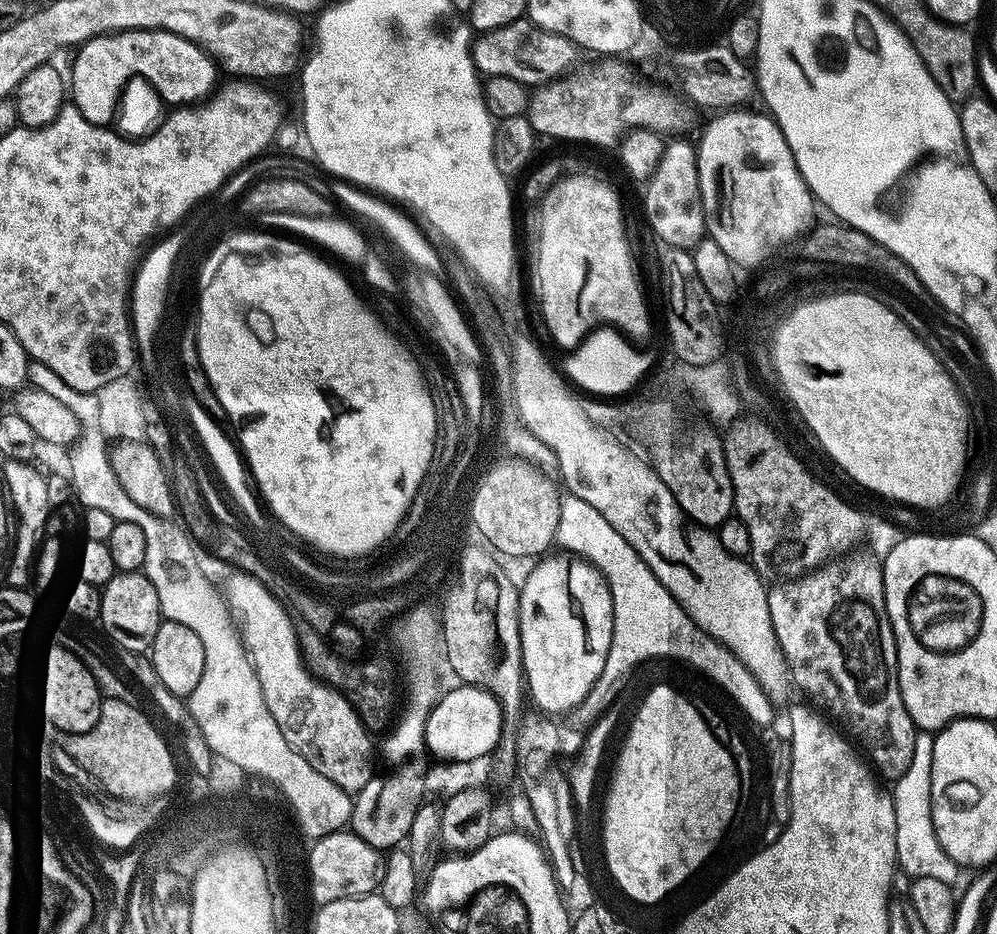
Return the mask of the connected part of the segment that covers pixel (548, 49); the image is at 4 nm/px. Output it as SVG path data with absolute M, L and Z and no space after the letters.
M527 18L477 35L472 45L472 60L481 77L514 78L525 86L543 86L565 75L573 67L571 64L575 62L576 55L576 45L562 38L562 34L542 30Z

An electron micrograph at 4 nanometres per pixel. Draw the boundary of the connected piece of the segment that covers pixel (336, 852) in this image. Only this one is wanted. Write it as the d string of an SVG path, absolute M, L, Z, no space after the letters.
M351 830L332 832L315 841L312 853L307 853L310 873L311 898L323 906L335 900L349 900L355 896L371 896L384 877L385 857L374 846L368 845Z

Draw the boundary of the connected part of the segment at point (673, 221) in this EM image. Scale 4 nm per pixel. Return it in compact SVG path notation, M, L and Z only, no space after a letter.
M684 138L665 143L664 153L644 192L644 216L652 232L669 248L695 249L706 236L704 203L700 197L696 150Z

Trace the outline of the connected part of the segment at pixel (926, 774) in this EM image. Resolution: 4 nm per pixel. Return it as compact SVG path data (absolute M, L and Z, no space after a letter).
M917 731L914 758L910 758L910 766L906 766L906 774L895 780L890 788L896 823L896 863L899 871L903 875L905 872L908 878L938 878L939 881L952 886L956 884L958 865L942 850L932 821L930 782L934 754L933 739L933 733Z

